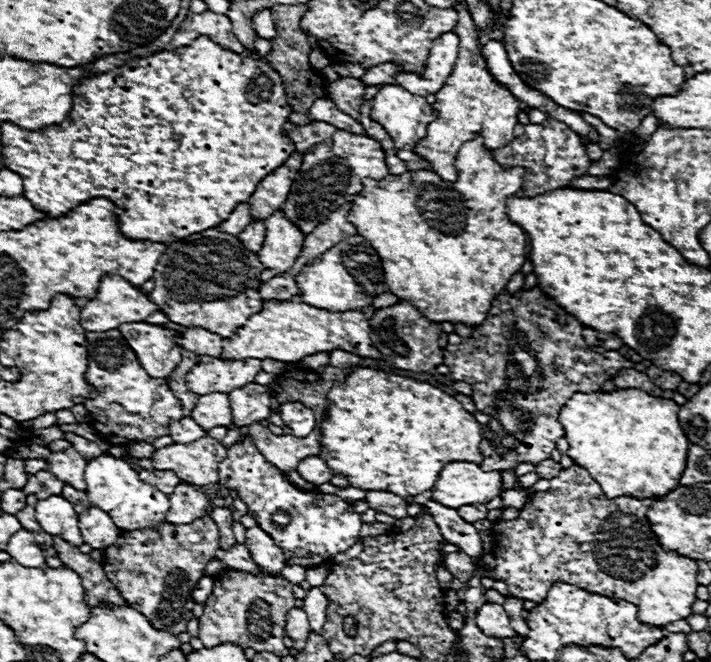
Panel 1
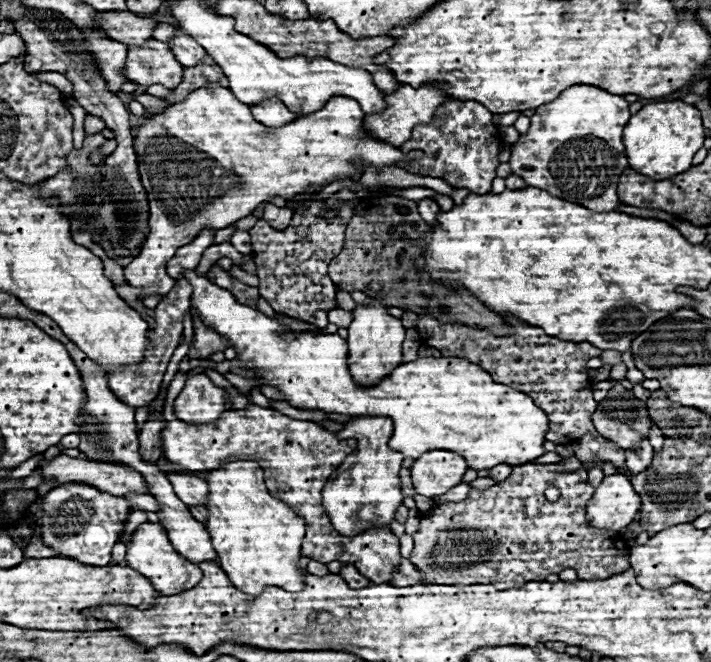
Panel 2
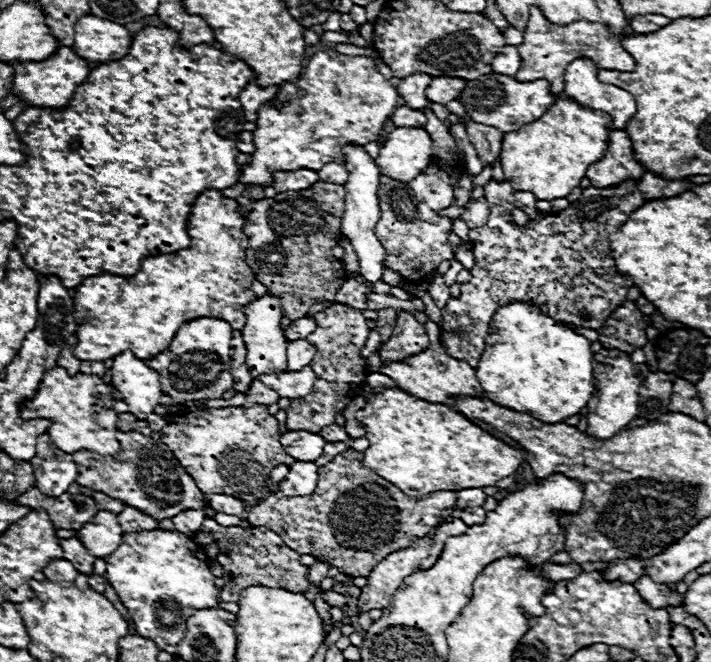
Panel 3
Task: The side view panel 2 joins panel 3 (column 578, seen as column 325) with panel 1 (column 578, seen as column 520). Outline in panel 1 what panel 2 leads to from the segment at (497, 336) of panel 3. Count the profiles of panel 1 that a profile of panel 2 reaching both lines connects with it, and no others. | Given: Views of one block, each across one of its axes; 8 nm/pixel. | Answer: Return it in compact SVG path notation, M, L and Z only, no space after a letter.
M638 388L616 392L576 392L564 404L560 422L570 444L566 456L586 468L608 498L664 498L670 494L686 468L688 438L678 422L680 406L674 400L650 396Z

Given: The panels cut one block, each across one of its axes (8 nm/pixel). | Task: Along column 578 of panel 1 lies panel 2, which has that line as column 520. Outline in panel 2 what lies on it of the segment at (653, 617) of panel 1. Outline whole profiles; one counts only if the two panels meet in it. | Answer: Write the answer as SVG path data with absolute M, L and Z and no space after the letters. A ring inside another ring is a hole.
M524 464L524 466L516 466L516 468L512 468L512 474L508 476L508 480L504 480L504 482L500 482L496 486L490 486L486 490L474 490L472 488L462 502L444 502L444 504L434 506L420 520L420 530L412 536L414 538L414 550L412 550L410 562L416 568L420 568L420 574L424 576L424 582L430 582L430 584L494 584L494 586L500 586L500 588L518 588L518 586L524 586L528 582L538 582L538 580L544 582L546 576L560 574L566 568L574 568L578 572L580 580L608 578L608 576L612 576L616 572L626 572L630 568L630 564L628 564L628 544L622 538L622 534L612 532L612 530L592 528L588 524L588 520L586 520L586 504L592 498L592 494L594 494L594 488L588 484L588 470L586 468L580 468L580 470L574 470L574 472L566 472L558 464ZM550 486L556 486L560 490L560 498L556 502L550 502L544 496L544 490L550 488Z

